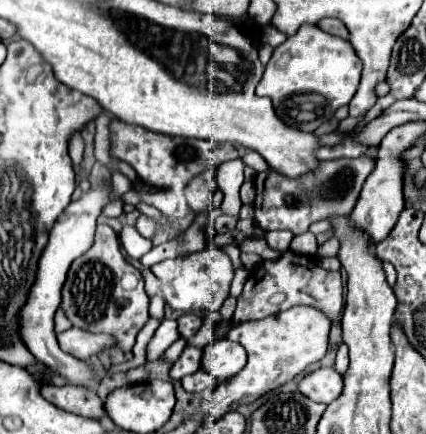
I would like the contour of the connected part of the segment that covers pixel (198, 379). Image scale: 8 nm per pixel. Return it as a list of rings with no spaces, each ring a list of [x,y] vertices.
[[[201,369],[201,371],[197,371],[197,373],[193,373],[193,375],[185,377],[185,379],[181,379],[181,383],[183,383],[185,391],[191,391],[191,393],[203,393],[203,391],[215,387],[217,381],[215,381],[209,373],[205,373],[205,371]]]

